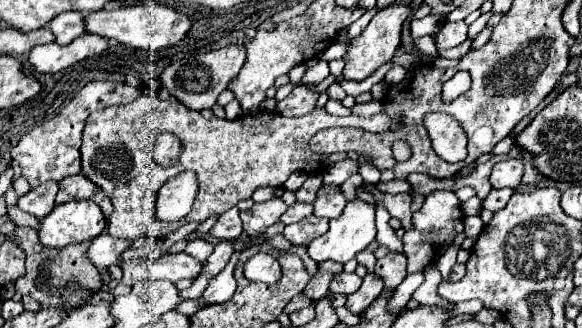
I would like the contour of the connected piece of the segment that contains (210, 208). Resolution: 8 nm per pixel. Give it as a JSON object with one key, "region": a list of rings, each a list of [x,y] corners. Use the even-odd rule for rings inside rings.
{"region":[[[147,92],[139,100],[123,106],[109,106],[103,110],[93,112],[87,118],[85,130],[83,130],[83,146],[81,146],[81,160],[83,160],[83,174],[95,182],[111,200],[113,214],[109,218],[109,234],[121,240],[135,240],[139,236],[147,236],[151,240],[165,238],[167,234],[175,232],[187,222],[205,222],[209,216],[221,216],[229,208],[233,208],[237,202],[251,198],[255,188],[261,186],[281,186],[293,172],[319,172],[325,166],[335,162],[334,154],[321,156],[309,150],[309,140],[323,128],[331,127],[358,127],[362,128],[362,118],[354,115],[346,117],[331,116],[325,112],[325,108],[315,108],[307,116],[301,118],[285,118],[275,112],[257,112],[257,114],[245,114],[237,120],[225,120],[225,118],[213,118],[205,120],[199,112],[183,106],[179,100],[159,100],[155,94]],[[159,132],[171,132],[175,134],[183,144],[181,162],[173,168],[161,168],[153,160],[153,146],[157,142]],[[179,172],[197,172],[199,178],[199,194],[193,204],[191,214],[187,214],[179,222],[161,222],[157,218],[155,200],[159,188],[175,174]]]}

